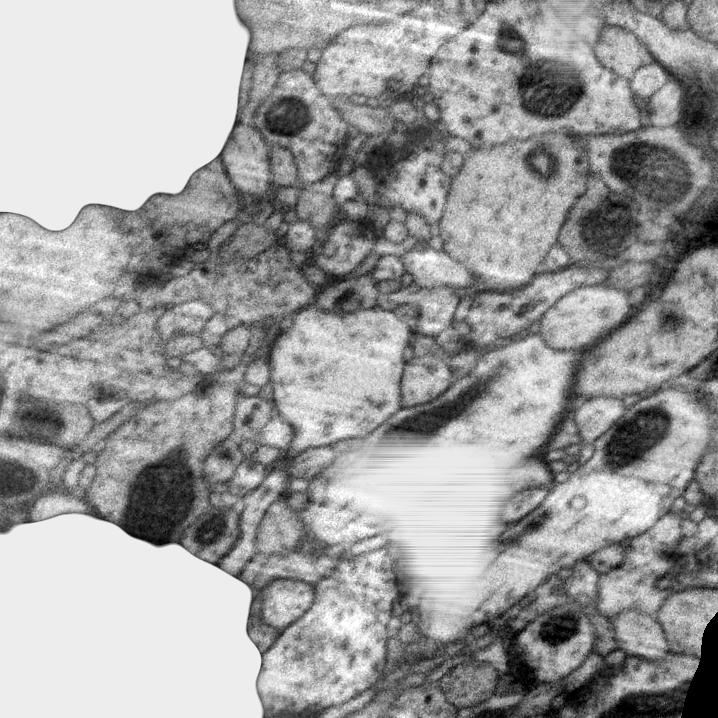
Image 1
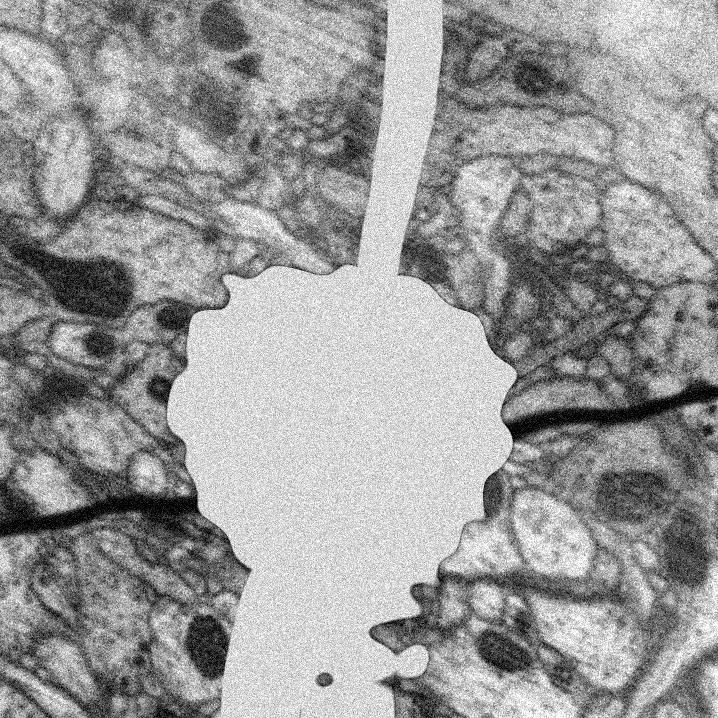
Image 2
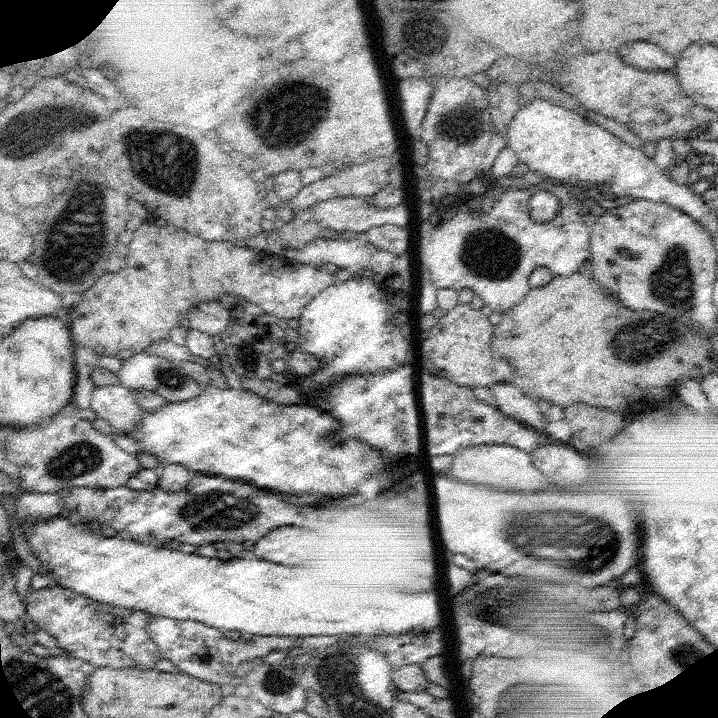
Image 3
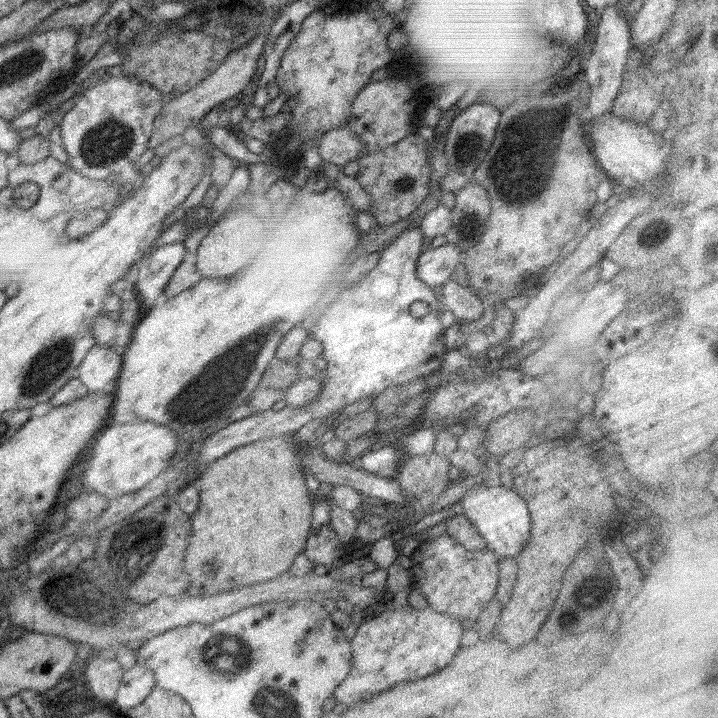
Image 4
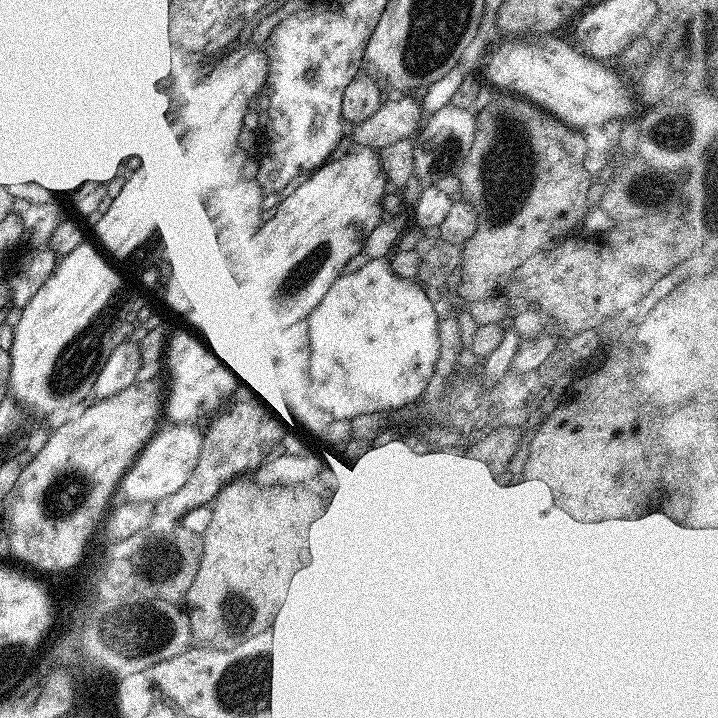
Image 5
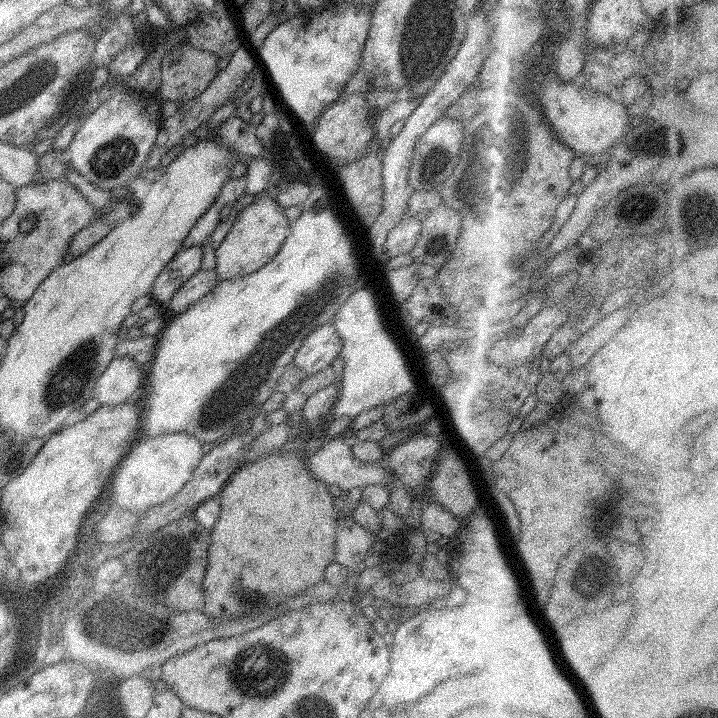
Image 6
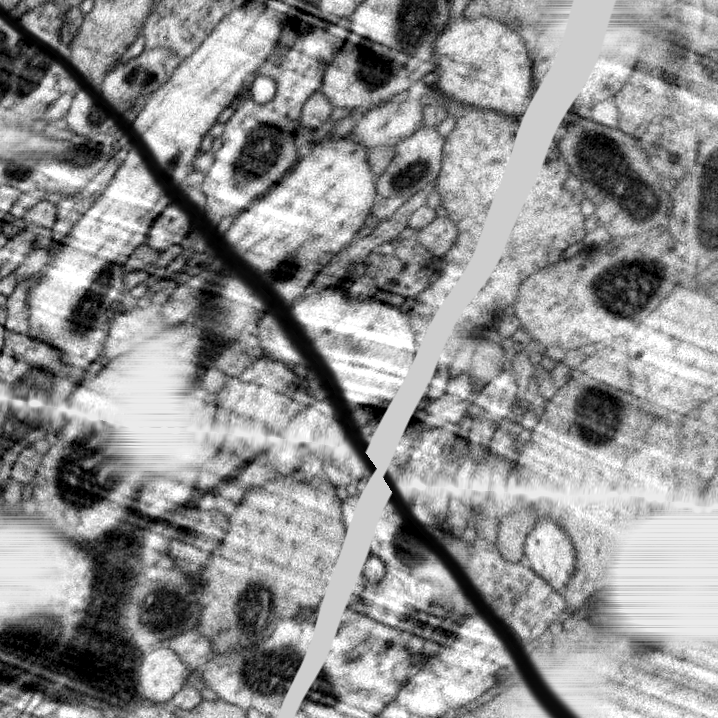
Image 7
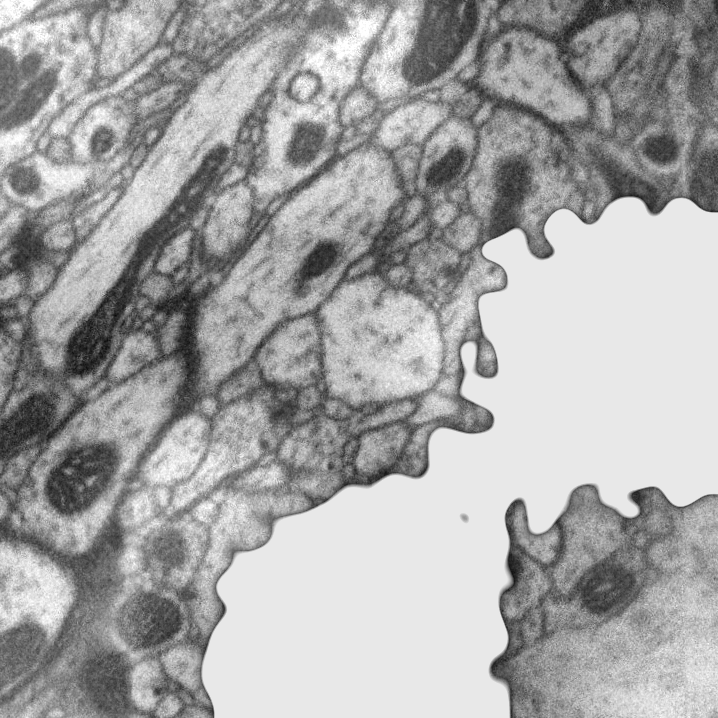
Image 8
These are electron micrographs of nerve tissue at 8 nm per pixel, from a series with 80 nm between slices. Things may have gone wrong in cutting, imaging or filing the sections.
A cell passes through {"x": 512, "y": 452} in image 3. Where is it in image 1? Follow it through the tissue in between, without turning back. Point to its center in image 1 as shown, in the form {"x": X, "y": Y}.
{"x": 577, "y": 320}

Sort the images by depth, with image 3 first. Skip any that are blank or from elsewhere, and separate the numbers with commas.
3, 7, 8, 5, 1, 6, 4, 2

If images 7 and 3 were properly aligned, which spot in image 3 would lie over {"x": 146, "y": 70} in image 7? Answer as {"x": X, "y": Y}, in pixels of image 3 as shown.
{"x": 191, "y": 650}

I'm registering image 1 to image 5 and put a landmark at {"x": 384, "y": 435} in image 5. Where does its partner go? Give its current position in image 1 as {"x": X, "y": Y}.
{"x": 341, "y": 284}

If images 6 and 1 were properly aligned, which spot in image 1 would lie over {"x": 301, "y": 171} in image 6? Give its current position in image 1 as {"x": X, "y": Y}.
{"x": 388, "y": 558}

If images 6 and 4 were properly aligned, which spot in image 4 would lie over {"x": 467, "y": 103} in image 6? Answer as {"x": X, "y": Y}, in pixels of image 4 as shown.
{"x": 503, "y": 95}

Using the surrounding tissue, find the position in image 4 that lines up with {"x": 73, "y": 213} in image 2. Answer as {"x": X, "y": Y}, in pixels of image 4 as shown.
{"x": 598, "y": 157}

